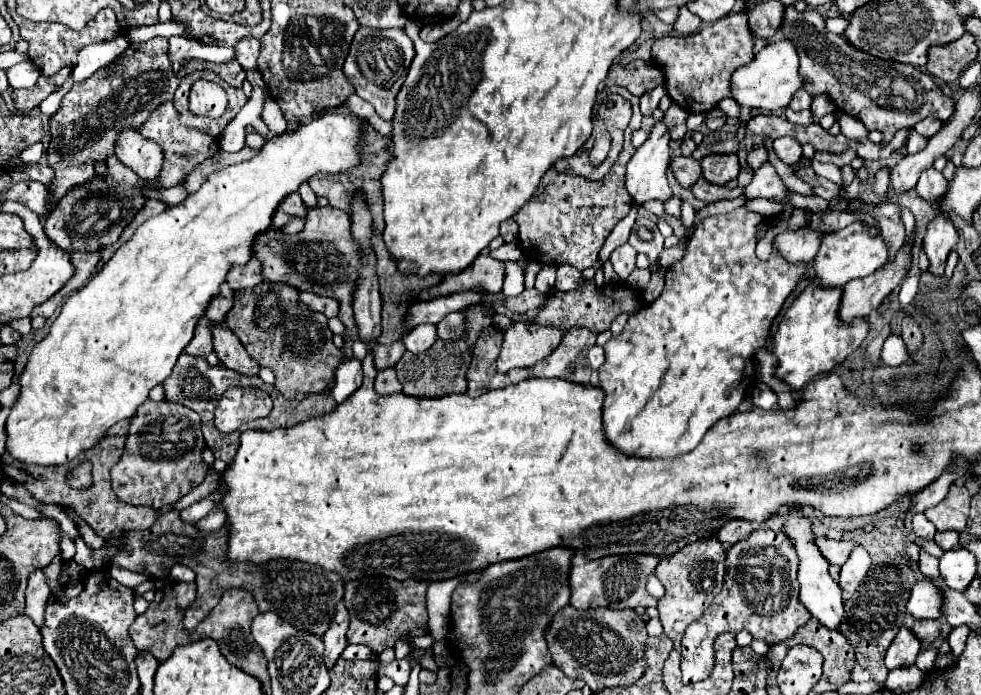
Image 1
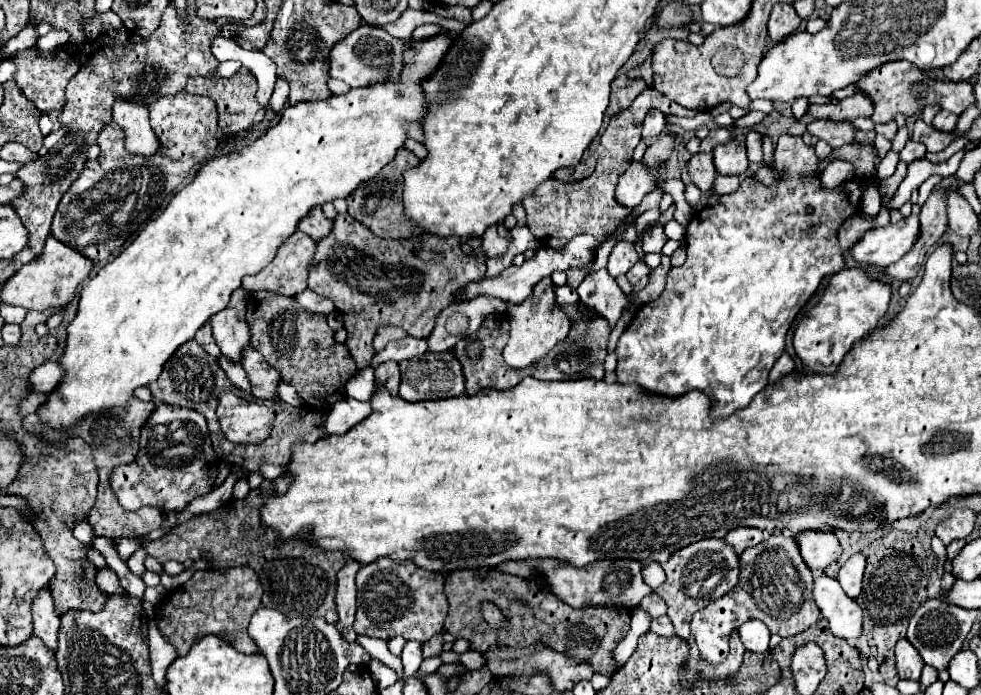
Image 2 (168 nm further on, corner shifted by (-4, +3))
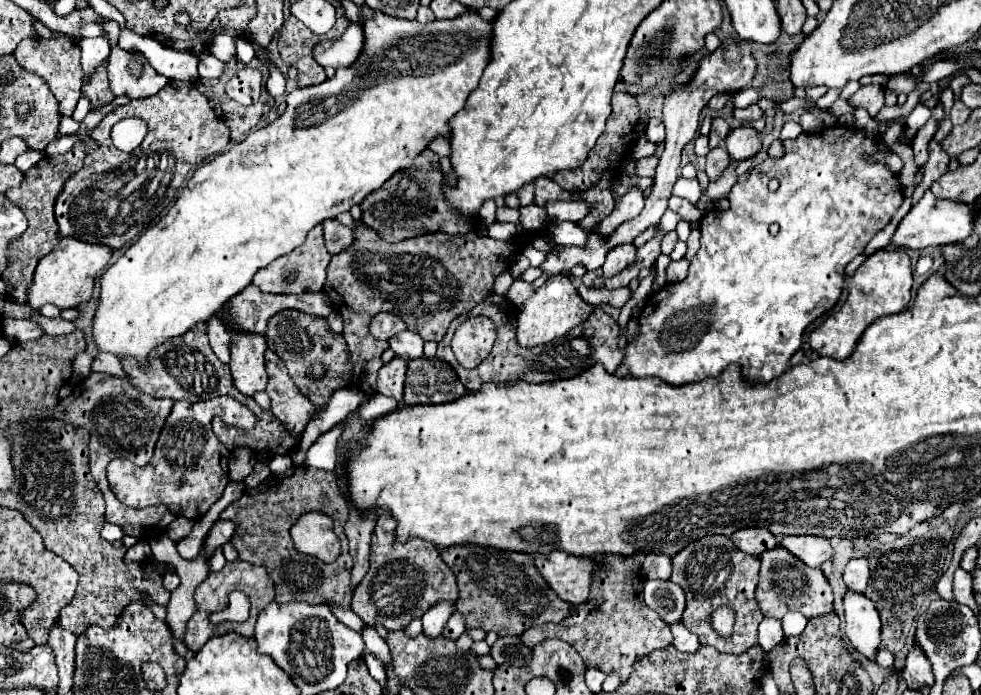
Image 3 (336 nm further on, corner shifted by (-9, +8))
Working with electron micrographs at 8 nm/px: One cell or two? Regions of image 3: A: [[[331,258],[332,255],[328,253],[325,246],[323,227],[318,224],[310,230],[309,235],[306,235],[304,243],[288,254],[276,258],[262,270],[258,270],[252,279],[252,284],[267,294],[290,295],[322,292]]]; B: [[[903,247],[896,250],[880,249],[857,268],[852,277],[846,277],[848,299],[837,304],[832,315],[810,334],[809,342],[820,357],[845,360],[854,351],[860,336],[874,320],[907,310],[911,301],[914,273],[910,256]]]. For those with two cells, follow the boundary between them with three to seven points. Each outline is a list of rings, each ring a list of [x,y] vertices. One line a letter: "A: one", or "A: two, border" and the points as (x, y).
A: one
B: one

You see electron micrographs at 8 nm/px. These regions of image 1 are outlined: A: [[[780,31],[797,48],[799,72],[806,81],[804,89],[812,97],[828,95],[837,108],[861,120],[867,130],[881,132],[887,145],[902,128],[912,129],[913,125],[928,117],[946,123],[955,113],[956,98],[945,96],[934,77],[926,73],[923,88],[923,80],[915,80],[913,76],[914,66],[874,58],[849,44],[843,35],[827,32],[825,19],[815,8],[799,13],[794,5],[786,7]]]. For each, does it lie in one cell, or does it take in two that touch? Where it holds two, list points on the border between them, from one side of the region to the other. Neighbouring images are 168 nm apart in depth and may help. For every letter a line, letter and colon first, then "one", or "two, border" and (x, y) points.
A: one

